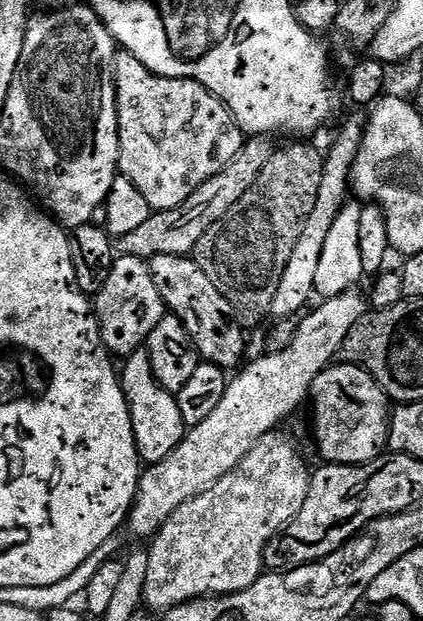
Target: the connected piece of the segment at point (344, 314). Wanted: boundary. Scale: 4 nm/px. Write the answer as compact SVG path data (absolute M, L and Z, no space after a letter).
M346 293L331 298L324 298L319 308L312 315L302 316L299 330L291 339L291 344L284 351L271 351L259 359L250 362L238 372L239 376L232 378L227 384L225 397L221 405L210 414L205 421L194 424L176 451L168 459L160 463L150 464L142 472L139 480L139 491L135 494L135 504L131 507L129 528L139 539L150 540L158 536L164 523L182 503L190 503L201 493L208 491L221 477L225 477L235 468L247 454L254 449L255 444L265 436L272 434L282 419L287 419L299 406L308 402L313 381L323 370L336 362L337 356L343 350L343 342L351 335L352 329L359 324L369 311L368 300L362 299L356 293Z

